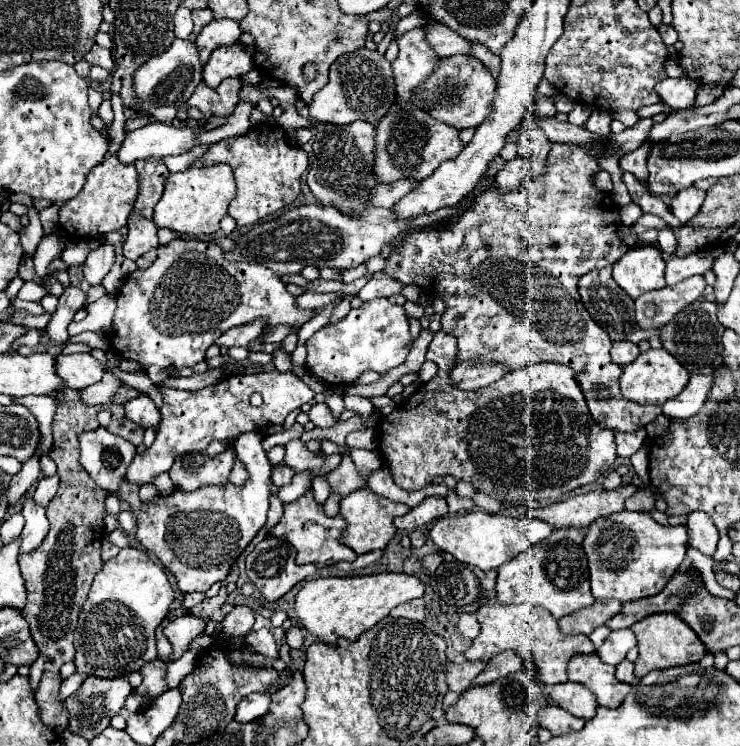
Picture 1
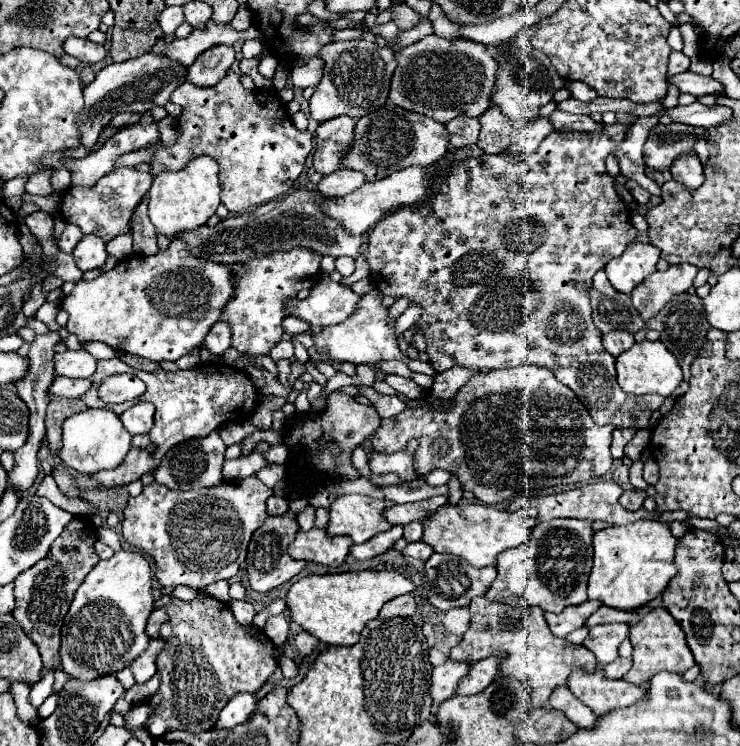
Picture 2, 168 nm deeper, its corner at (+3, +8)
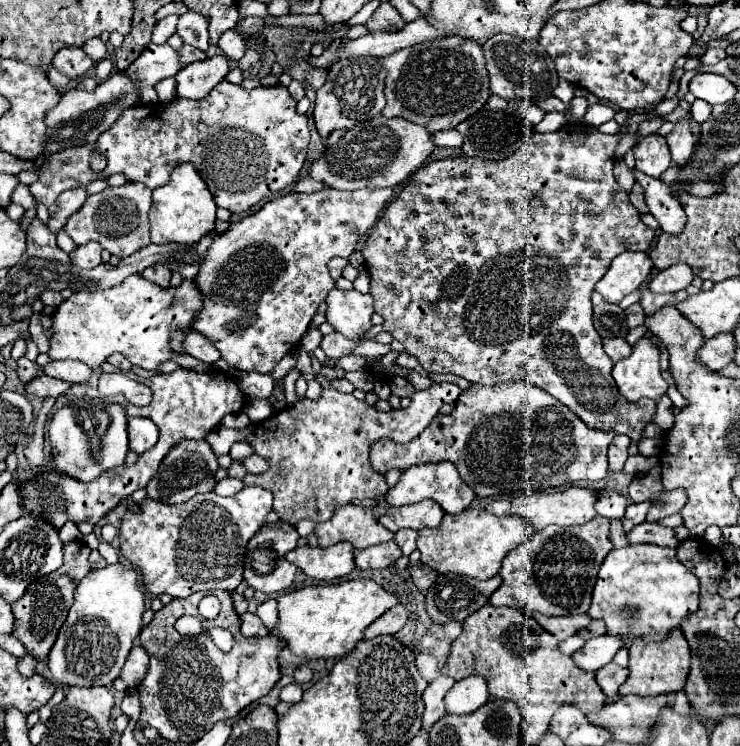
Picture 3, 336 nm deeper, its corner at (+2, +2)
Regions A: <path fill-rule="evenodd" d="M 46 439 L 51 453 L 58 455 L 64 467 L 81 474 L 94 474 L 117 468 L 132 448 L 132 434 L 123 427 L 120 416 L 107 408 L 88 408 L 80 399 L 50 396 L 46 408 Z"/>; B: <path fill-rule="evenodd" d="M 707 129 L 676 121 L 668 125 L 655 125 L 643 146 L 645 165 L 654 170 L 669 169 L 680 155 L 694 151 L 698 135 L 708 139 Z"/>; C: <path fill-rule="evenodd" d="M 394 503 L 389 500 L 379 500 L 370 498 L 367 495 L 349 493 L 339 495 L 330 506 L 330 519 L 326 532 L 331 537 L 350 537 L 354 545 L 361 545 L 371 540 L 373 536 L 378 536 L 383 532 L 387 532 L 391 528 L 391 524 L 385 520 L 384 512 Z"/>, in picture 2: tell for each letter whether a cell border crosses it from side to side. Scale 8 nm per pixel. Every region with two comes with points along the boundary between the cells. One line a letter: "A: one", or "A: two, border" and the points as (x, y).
A: two, border (88, 408), (71, 414), (61, 424), (61, 445), (57, 452), (58, 454)
B: one
C: one

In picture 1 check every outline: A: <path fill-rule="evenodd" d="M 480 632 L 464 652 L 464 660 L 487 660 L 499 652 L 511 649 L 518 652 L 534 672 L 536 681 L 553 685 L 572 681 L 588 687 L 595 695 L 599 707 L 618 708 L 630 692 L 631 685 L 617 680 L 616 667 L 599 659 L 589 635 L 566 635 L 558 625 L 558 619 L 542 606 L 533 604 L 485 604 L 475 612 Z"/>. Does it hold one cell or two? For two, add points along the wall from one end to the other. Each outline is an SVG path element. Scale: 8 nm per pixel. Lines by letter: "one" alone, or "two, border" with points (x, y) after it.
A: two, border (595, 651), (586, 654), (577, 653), (567, 662), (566, 672), (568, 680)

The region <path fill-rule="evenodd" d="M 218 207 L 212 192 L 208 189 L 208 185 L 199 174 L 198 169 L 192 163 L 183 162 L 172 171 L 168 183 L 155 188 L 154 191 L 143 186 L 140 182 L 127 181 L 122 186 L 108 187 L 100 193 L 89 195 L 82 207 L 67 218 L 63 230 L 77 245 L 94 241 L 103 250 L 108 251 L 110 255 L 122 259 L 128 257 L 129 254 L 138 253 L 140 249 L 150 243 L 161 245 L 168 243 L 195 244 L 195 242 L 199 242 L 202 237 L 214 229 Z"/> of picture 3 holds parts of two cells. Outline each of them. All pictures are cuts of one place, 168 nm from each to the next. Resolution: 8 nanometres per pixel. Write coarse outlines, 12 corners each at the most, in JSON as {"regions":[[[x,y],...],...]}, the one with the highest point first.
{"regions":[[[192,163],[155,188],[152,244],[195,244],[219,206]],[[127,181],[89,195],[63,230],[126,258],[151,243],[153,191]]]}

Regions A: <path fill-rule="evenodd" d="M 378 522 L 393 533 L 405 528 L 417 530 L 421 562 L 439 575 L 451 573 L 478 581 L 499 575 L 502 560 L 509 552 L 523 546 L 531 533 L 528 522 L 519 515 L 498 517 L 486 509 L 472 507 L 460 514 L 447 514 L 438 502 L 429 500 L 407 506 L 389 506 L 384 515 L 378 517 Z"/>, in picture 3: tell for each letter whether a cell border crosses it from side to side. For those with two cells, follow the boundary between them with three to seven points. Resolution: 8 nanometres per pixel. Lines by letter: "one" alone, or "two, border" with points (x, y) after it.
A: two, border (445, 513), (437, 526), (422, 527), (418, 531)

